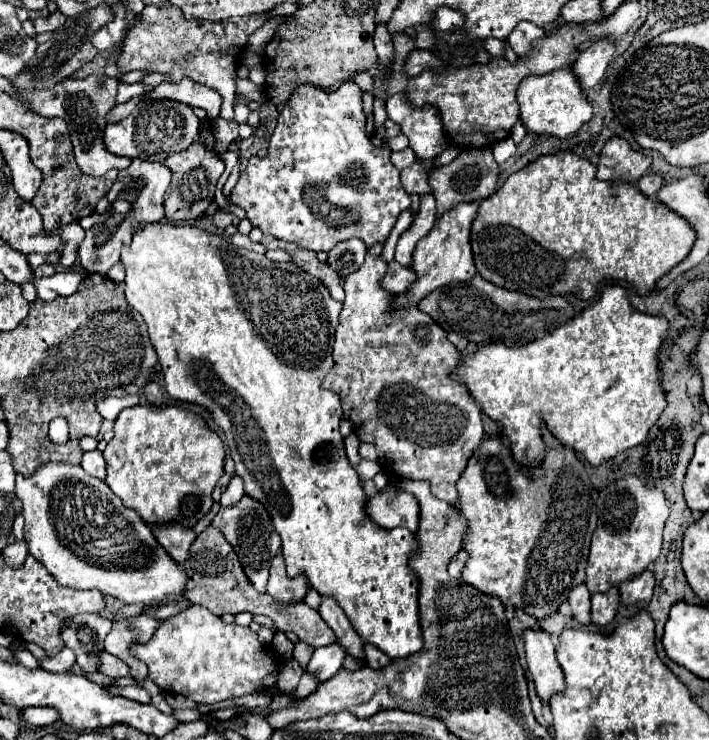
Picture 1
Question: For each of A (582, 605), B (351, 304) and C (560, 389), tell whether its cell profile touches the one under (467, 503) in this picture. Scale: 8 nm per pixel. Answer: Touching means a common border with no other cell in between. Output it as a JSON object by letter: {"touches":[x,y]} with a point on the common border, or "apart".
{"A":{"touches":[572,588]},"B":{"touches":[463,469]},"C":{"touches":[556,439]}}

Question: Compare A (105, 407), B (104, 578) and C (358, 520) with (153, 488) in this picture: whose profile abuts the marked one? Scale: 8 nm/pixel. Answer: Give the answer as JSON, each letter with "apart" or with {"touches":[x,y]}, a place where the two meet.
{"A":{"touches":[124,409]},"B":{"touches":[124,504]},"C":{"touches":[224,442]}}

